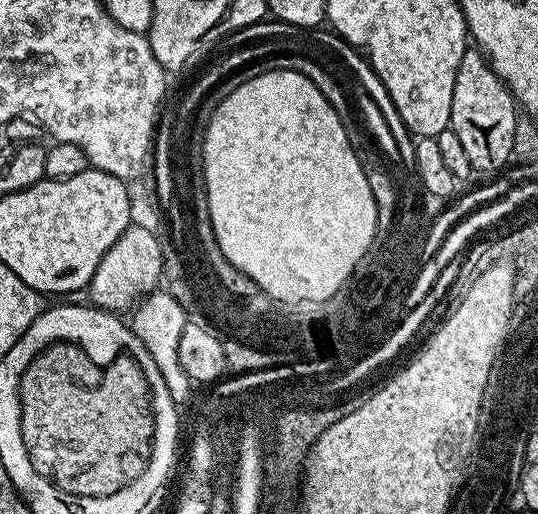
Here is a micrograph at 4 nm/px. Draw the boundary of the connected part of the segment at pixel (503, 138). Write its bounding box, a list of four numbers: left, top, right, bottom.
[449,48,517,174]

